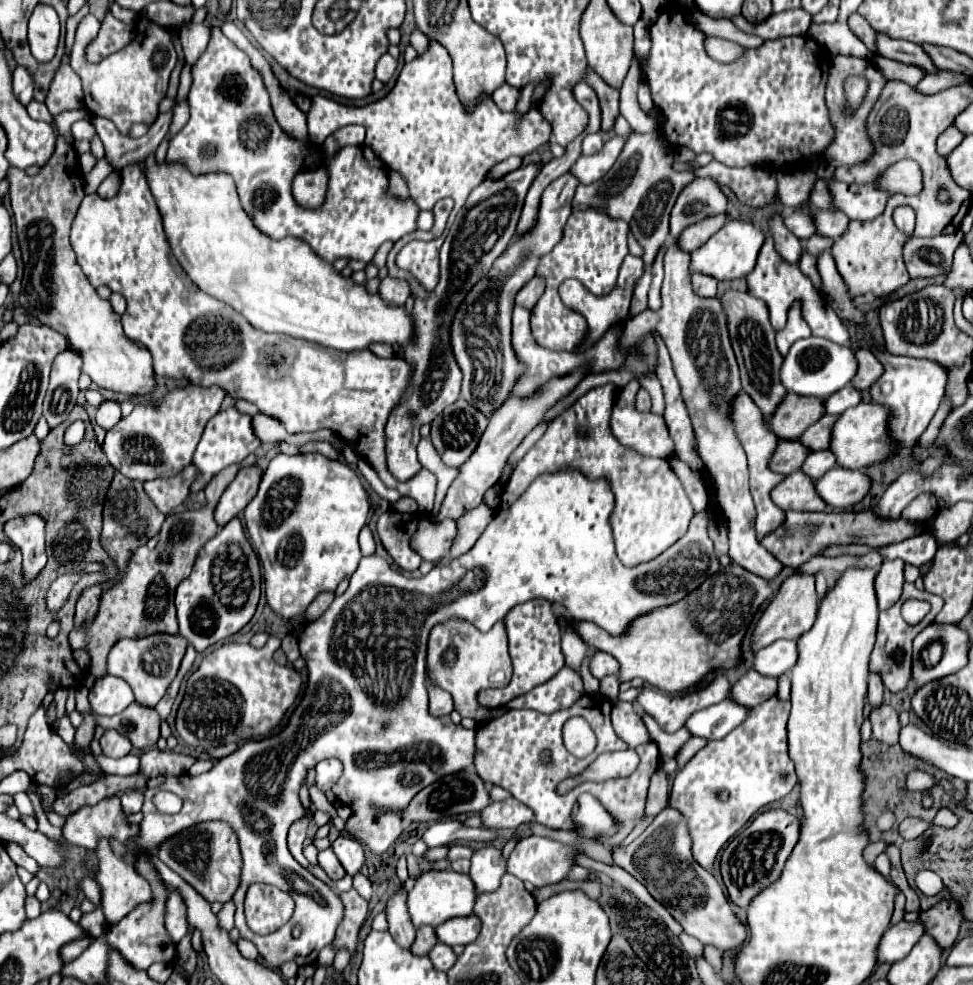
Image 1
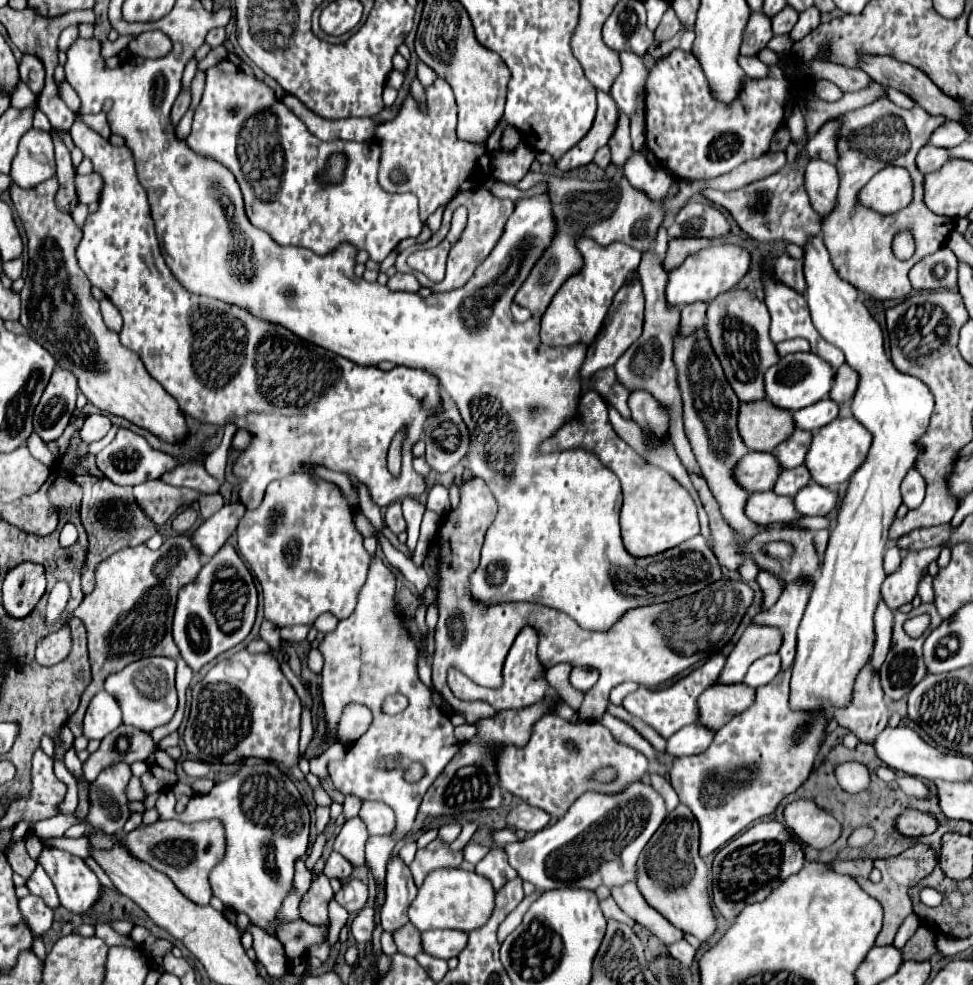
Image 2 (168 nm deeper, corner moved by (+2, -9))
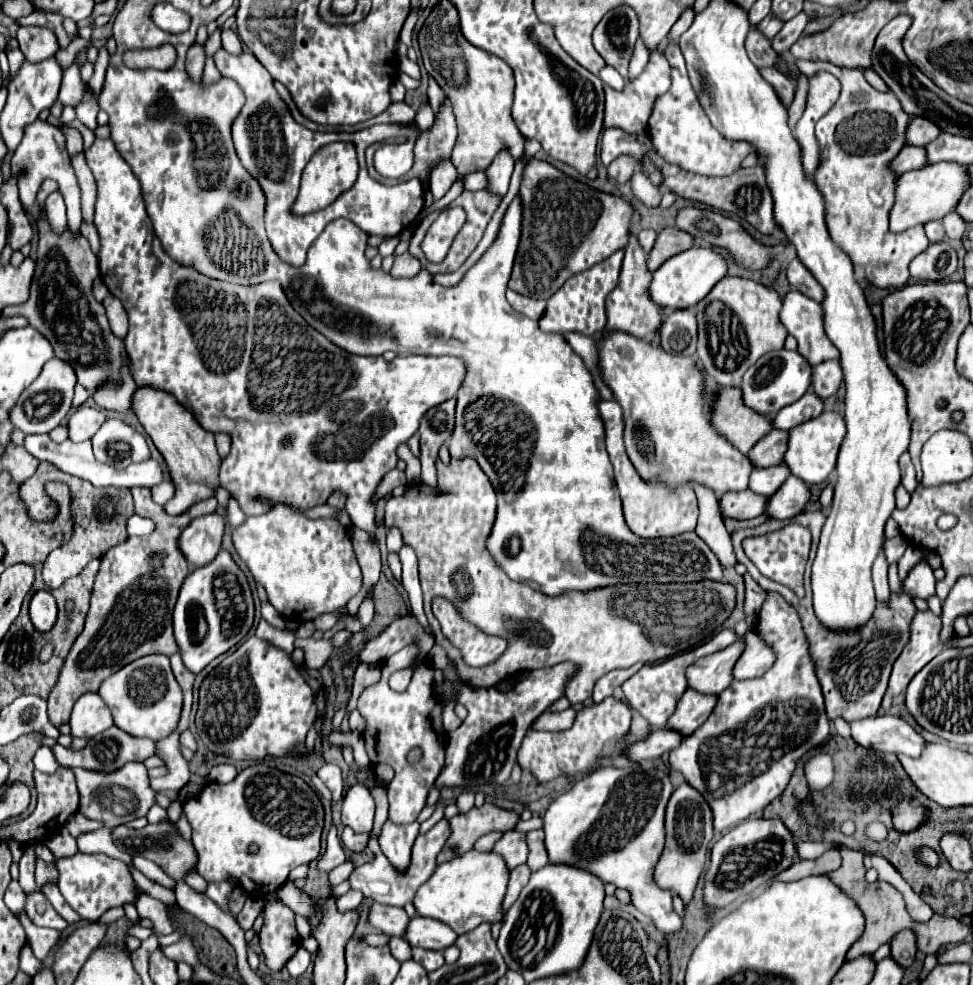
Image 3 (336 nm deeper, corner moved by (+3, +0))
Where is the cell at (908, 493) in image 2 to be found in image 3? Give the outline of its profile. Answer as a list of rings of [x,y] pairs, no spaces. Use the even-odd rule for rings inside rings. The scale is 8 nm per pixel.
[[[903,453],[901,459],[899,459],[899,465],[901,465],[901,485],[913,493],[917,487],[919,487],[919,481],[915,477],[915,467],[911,465],[911,459],[909,459],[909,453]]]

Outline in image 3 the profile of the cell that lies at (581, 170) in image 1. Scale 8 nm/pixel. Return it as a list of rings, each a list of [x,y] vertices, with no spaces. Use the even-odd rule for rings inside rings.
[[[477,171],[477,173],[471,173],[463,179],[465,183],[465,189],[485,189],[487,187],[487,173],[485,171]]]

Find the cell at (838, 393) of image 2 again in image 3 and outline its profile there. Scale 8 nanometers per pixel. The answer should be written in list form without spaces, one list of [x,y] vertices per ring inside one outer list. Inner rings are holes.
[[[839,359],[813,367],[813,391],[821,399],[835,395],[841,383],[843,383],[843,371],[839,365]]]

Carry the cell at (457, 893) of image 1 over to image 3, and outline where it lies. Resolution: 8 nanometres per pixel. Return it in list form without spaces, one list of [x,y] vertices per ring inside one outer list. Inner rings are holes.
[[[467,851],[465,855],[437,865],[429,881],[419,887],[413,905],[417,915],[439,919],[447,923],[457,935],[463,935],[481,923],[495,923],[503,919],[501,901],[507,891],[507,879],[509,869],[499,855]]]

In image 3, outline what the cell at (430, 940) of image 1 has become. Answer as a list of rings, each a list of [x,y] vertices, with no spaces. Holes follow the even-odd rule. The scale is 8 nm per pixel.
[[[373,903],[369,921],[375,929],[383,931],[385,935],[395,935],[395,937],[405,937],[405,929],[409,925],[409,915],[401,907],[389,907],[389,905],[379,905]]]

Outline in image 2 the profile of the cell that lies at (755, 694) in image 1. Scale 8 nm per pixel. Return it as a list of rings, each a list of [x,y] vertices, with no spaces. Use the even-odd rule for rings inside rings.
[[[732,684],[732,686],[710,686],[700,694],[698,698],[698,720],[696,724],[718,730],[728,722],[728,718],[734,718],[740,714],[740,710],[748,708],[752,704],[752,688],[744,684]]]

